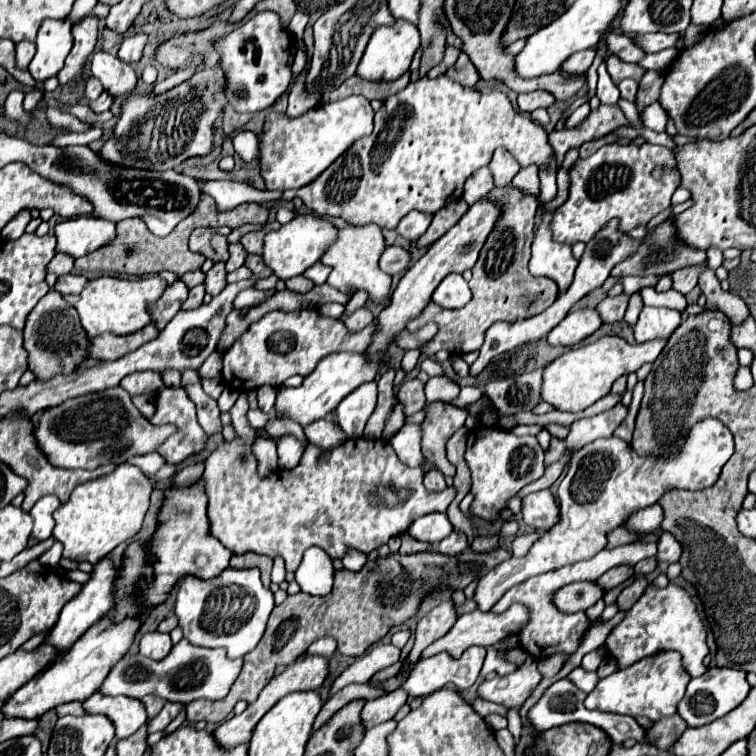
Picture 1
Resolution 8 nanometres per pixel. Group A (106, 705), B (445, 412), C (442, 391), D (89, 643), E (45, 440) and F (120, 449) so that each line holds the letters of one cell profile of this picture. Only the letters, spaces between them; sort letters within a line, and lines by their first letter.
A
B
C
D
E F

